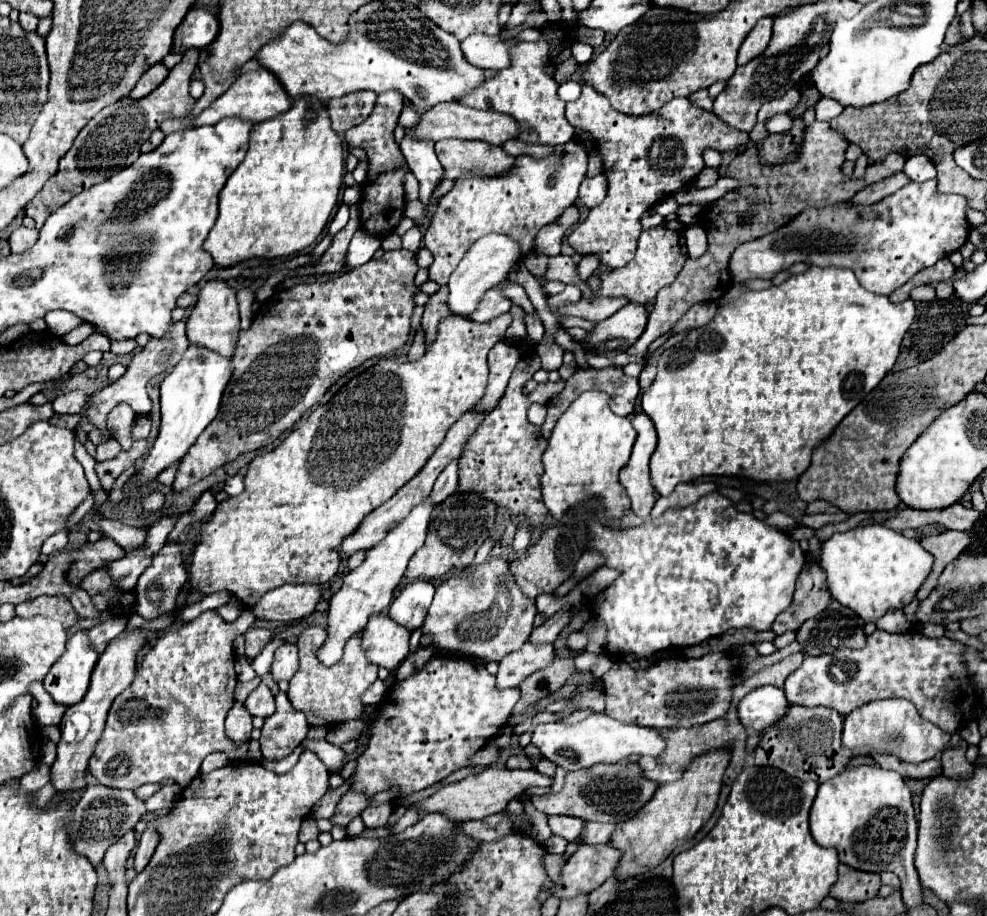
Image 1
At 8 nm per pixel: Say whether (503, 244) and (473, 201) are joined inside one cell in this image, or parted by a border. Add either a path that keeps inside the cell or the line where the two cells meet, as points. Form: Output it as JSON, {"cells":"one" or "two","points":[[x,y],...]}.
{"cells":"two","points":[[455,270],[467,249],[477,239],[489,233],[510,235],[513,239],[518,240],[519,245],[522,247],[523,255]]}

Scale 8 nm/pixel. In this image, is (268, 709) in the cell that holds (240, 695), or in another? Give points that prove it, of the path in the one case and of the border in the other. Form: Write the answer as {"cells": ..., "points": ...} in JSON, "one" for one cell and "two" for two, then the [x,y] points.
{"cells":"two","points":[[244,703],[247,700],[247,697],[249,697],[249,693],[257,689],[257,687],[259,687],[259,685],[262,682]]}

